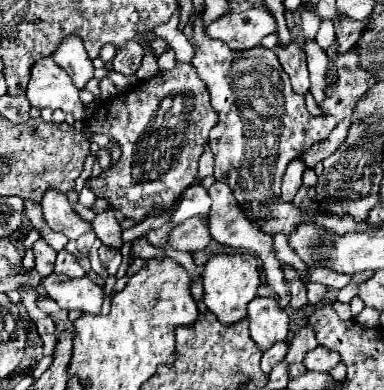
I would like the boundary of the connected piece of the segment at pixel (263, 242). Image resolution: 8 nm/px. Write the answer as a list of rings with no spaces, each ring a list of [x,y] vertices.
[[[215,182],[215,184],[209,188],[209,196],[211,196],[211,200],[213,200],[213,204],[211,204],[211,214],[209,214],[209,232],[211,232],[213,240],[217,240],[217,242],[221,242],[221,244],[227,244],[227,246],[231,246],[231,248],[257,252],[257,254],[261,256],[261,260],[263,260],[263,268],[265,268],[265,274],[267,274],[267,284],[269,284],[269,286],[273,288],[273,292],[279,296],[279,300],[277,300],[279,306],[285,308],[285,306],[289,304],[289,300],[287,300],[287,286],[285,286],[285,280],[283,280],[283,270],[279,268],[281,262],[279,262],[279,260],[275,258],[275,254],[273,254],[273,238],[267,236],[267,234],[263,234],[263,232],[259,232],[259,228],[255,228],[255,224],[251,224],[251,222],[243,216],[241,208],[239,208],[239,204],[237,204],[237,200],[235,200],[235,196],[233,196],[233,192],[231,192],[231,188],[229,188],[227,184]]]

